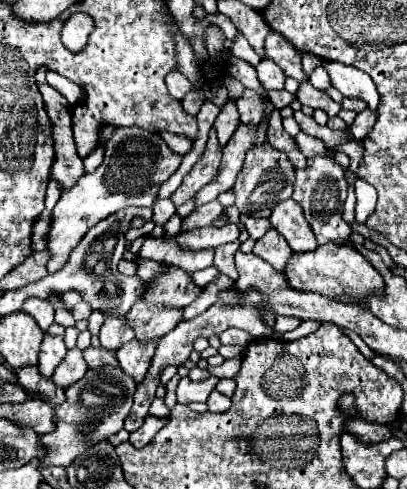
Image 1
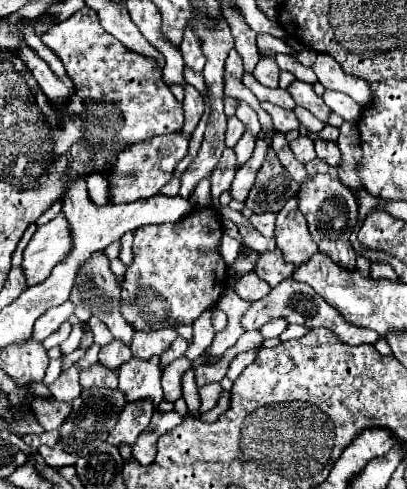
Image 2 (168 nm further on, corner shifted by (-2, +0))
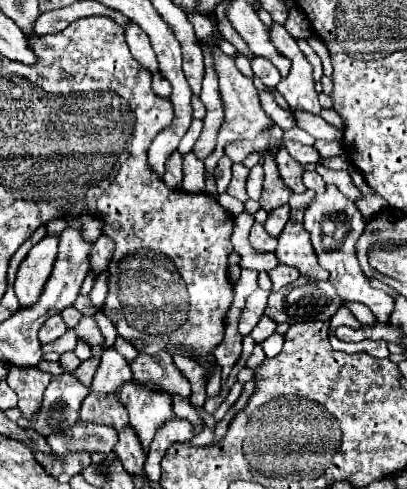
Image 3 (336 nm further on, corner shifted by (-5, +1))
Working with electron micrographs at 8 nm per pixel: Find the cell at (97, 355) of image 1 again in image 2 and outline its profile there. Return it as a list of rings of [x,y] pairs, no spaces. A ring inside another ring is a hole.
[[[93,363],[87,369],[81,369],[81,387],[111,387],[117,389],[117,371],[107,369],[101,363]]]

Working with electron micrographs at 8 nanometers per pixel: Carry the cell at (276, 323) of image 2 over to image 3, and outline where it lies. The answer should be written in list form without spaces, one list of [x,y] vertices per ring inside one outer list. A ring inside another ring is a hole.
[[[262,316],[260,322],[254,326],[254,330],[250,332],[250,336],[256,340],[256,344],[260,344],[260,342],[264,342],[274,332],[276,332],[276,324],[268,316]]]

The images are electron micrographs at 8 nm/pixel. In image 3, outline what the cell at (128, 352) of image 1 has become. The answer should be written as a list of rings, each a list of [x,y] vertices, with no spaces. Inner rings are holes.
[[[130,382],[120,388],[120,402],[128,410],[130,426],[136,432],[142,450],[148,452],[154,434],[164,426],[164,422],[174,418],[170,396],[154,396],[154,392],[142,392],[142,388],[134,388]]]

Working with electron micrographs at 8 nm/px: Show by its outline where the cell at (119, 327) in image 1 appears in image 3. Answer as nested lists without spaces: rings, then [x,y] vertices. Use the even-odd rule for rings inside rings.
[[[110,348],[100,358],[100,366],[94,374],[90,390],[100,394],[114,394],[124,382],[130,380],[132,380],[130,366],[126,364],[126,360],[122,360],[122,356],[118,356],[118,352],[114,352],[114,348]]]

